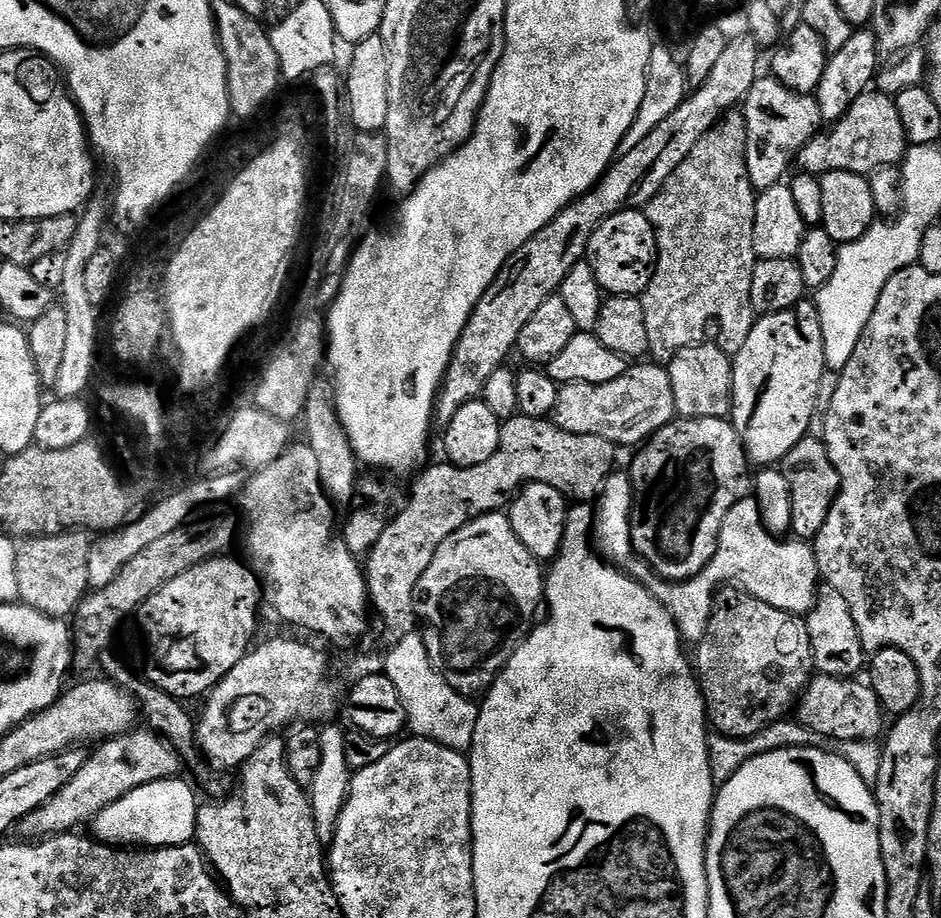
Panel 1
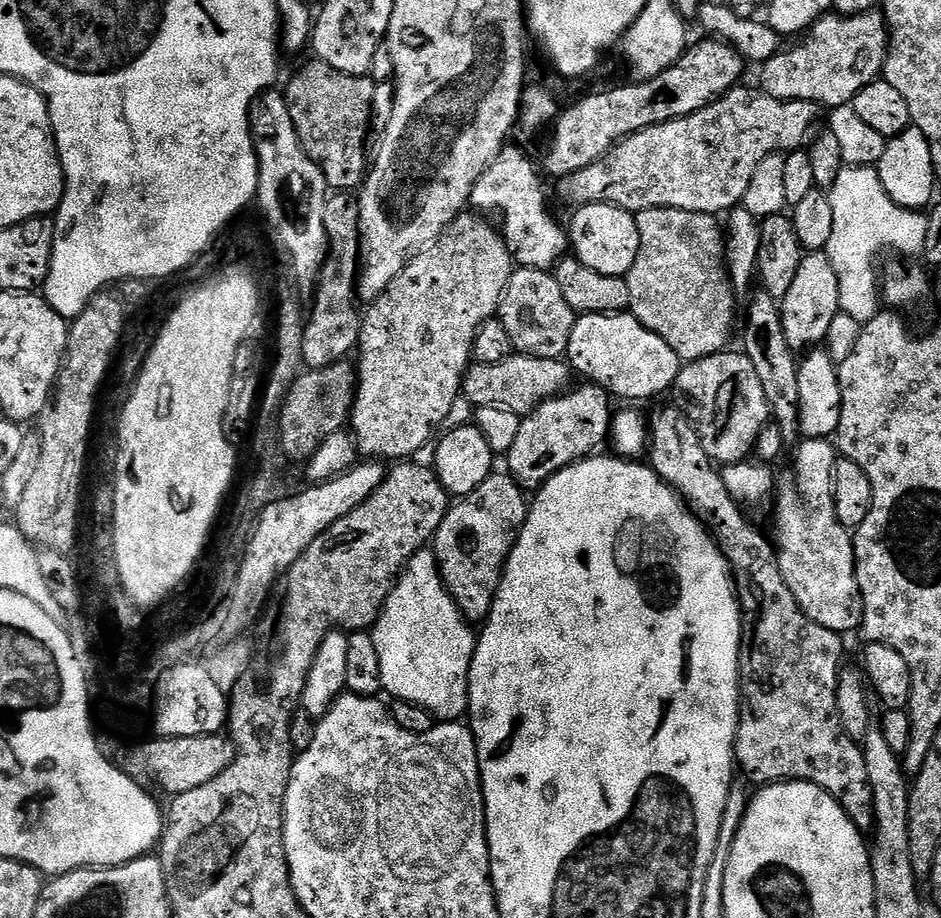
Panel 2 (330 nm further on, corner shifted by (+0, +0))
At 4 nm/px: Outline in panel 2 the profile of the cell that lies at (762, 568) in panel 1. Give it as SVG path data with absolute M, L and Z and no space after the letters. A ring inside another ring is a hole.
M828 438L801 439L795 452L796 461L793 462L792 468L796 471L796 476L780 476L774 493L776 520L780 523L776 528L776 538L774 537L776 564L780 567L780 573L790 594L811 620L818 626L824 626L826 630L834 630L841 634L852 631L855 633L859 629L861 620L864 619L864 601L860 599L856 581L856 559L852 549L852 536L849 529L840 525L834 510L832 471L836 469L838 452L833 441Z

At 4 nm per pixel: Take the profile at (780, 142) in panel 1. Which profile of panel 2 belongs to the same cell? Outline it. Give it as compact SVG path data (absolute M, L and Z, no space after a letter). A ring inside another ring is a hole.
M876 10L857 16L823 16L797 48L782 50L762 65L759 83L763 91L779 100L805 100L828 110L851 105L863 88L881 79L889 35L888 23Z

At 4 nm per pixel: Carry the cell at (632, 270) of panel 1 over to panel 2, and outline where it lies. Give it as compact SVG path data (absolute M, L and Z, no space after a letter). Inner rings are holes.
M582 204L575 209L570 224L570 248L575 259L598 274L627 277L638 258L640 235L635 215L613 204Z

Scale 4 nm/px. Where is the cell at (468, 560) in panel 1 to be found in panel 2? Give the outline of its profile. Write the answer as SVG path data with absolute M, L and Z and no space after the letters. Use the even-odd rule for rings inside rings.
M493 474L478 490L459 497L449 507L442 526L438 526L434 551L440 577L465 620L483 622L488 619L508 556L526 522L529 507L525 489L519 488L511 476Z

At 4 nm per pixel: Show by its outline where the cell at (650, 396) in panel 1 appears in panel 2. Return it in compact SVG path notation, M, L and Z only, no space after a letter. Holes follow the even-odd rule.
M513 354L494 366L473 363L464 375L462 396L469 400L473 409L497 408L510 410L510 414L525 417L542 402L559 397L569 387L570 369L563 359L534 358Z

